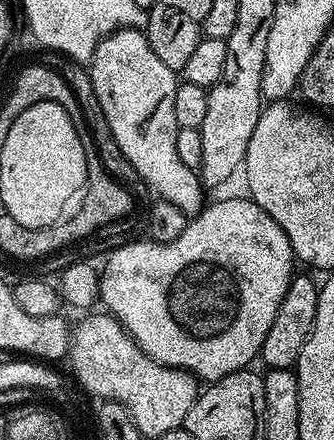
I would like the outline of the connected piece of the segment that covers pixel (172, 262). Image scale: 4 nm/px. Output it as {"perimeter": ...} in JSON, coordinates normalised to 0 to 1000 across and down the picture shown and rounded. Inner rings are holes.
{"perimeter":[[[737,445],[728,448],[680,448],[671,457],[638,459],[635,466],[629,459],[563,500],[554,525],[542,525],[542,534],[524,548],[491,552],[431,543],[431,548],[392,548],[383,557],[338,568],[332,586],[320,593],[320,605],[305,605],[302,611],[296,670],[305,700],[377,748],[380,759],[461,820],[476,820],[485,830],[503,830],[521,839],[557,839],[563,848],[608,870],[641,870],[659,866],[674,852],[710,845],[713,839],[743,836],[754,827],[749,820],[760,811],[766,818],[784,805],[793,761],[805,761],[805,743],[817,743],[817,725],[841,698],[841,680],[853,680],[853,661],[877,627],[871,600],[886,600],[889,593],[883,577],[871,573],[871,555],[853,525],[841,525],[835,509],[775,464]]]}

